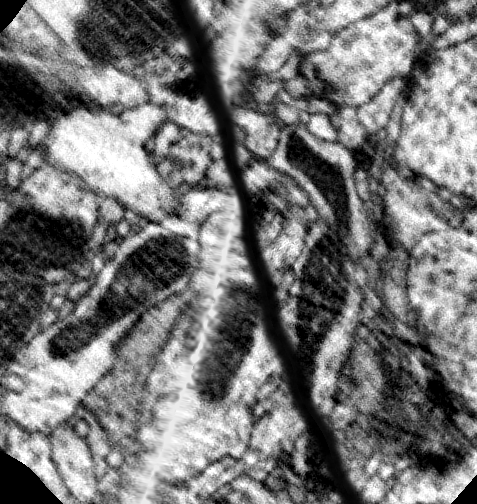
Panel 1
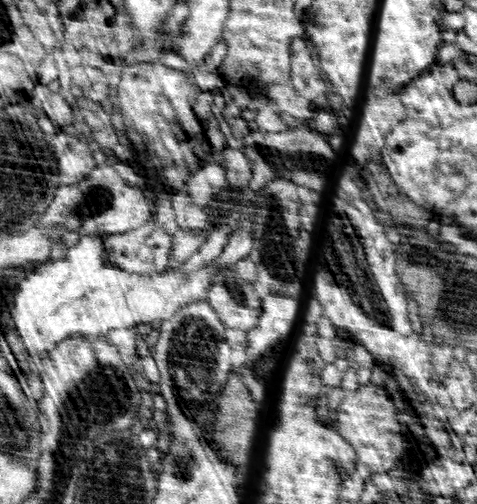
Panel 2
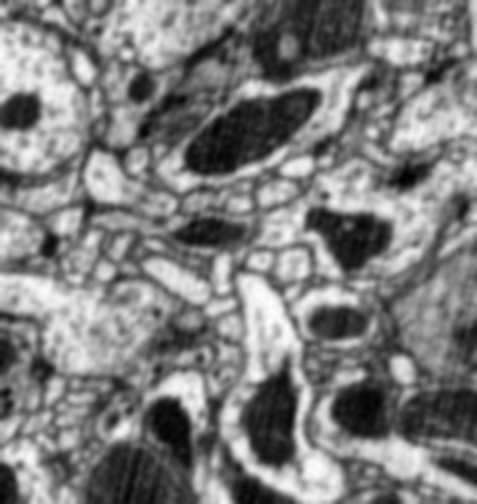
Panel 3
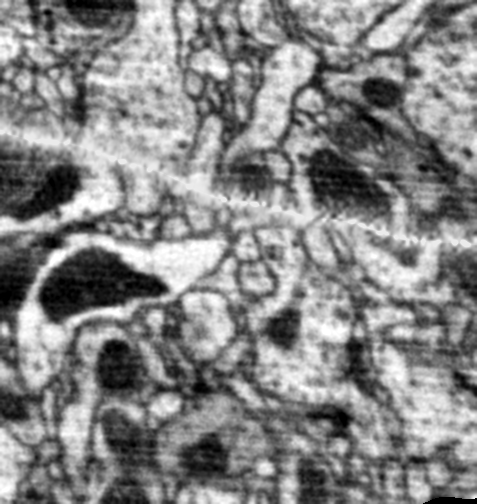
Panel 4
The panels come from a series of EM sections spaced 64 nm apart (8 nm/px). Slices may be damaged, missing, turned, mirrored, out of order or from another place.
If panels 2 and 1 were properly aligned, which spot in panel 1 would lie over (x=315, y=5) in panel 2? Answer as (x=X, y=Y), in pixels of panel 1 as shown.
(x=441, y=56)

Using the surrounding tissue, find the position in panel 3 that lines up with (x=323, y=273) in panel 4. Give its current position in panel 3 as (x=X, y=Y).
(x=302, y=191)

